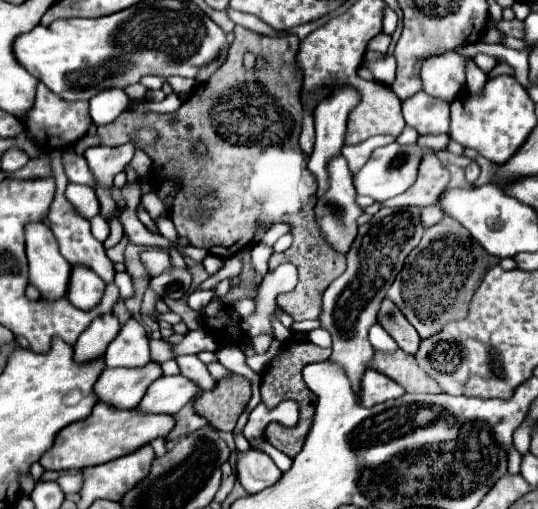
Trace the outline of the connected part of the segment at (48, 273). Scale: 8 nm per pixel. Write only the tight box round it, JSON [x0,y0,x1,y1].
[26,223,70,301]

